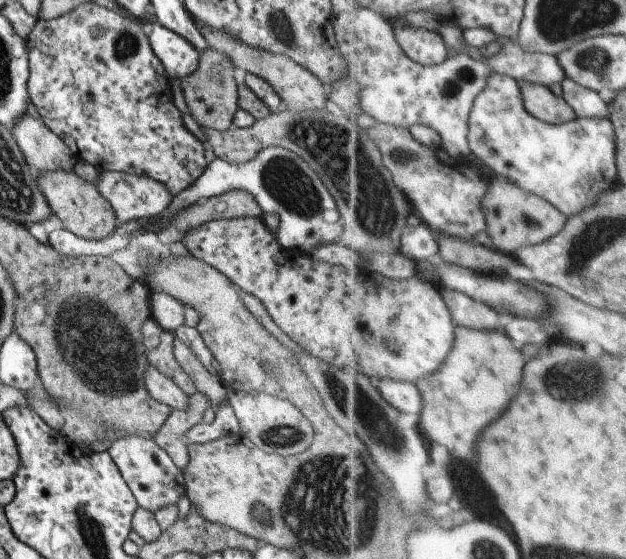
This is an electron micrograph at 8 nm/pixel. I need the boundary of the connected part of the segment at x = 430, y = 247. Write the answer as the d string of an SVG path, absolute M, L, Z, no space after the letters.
M425 222L415 227L407 227L402 236L401 252L416 260L423 261L427 258L439 260L440 248L435 238L435 232Z

